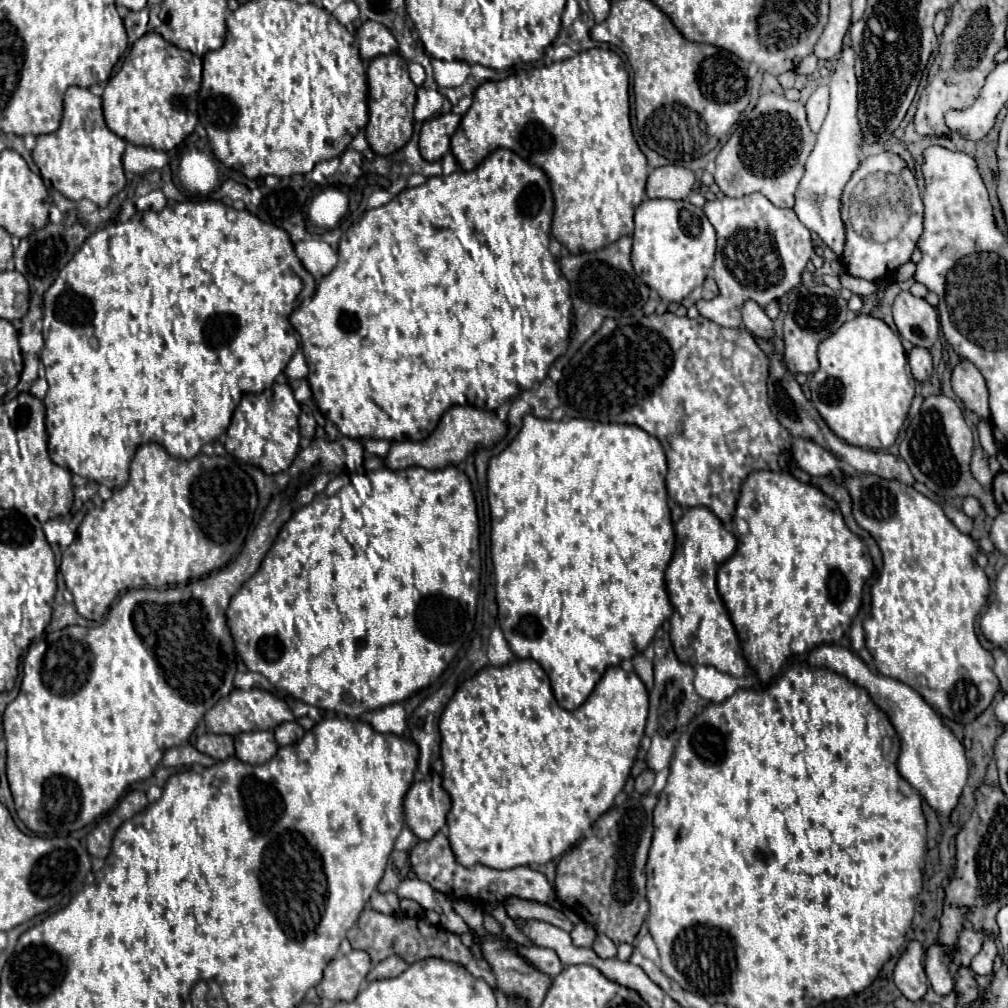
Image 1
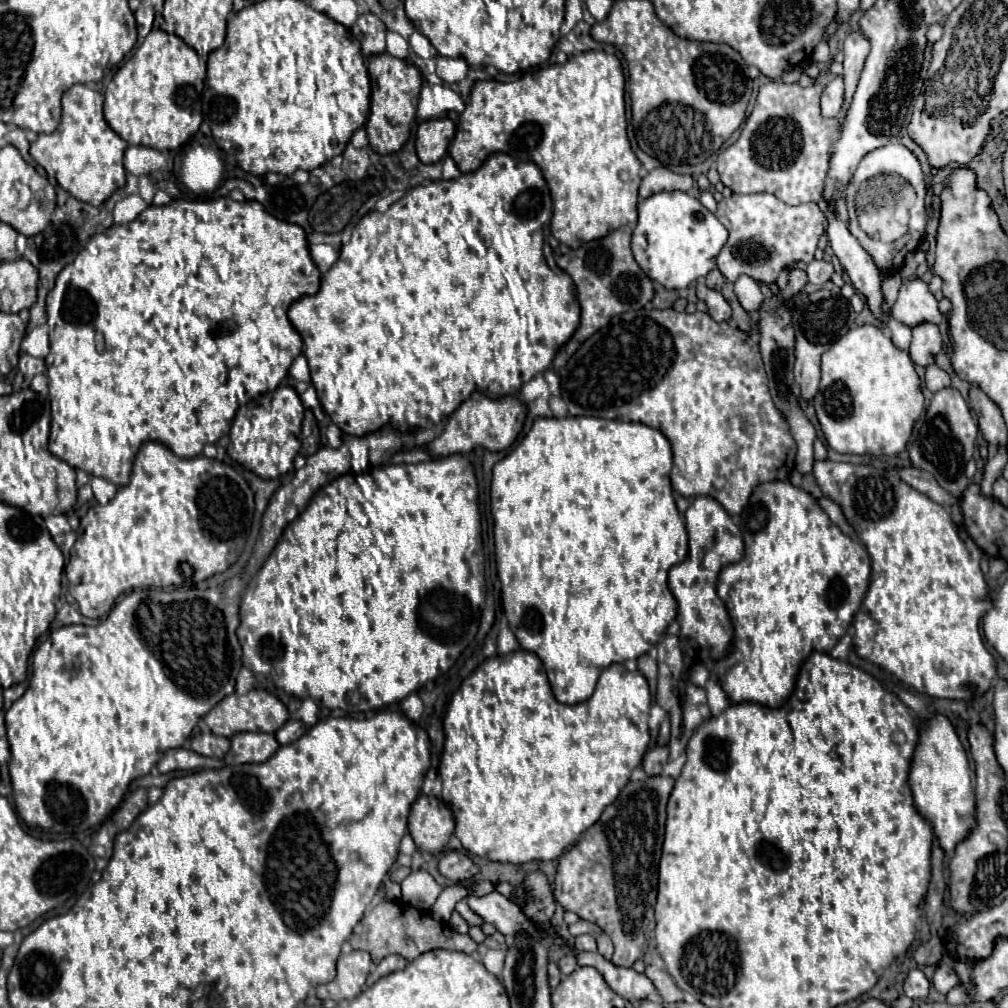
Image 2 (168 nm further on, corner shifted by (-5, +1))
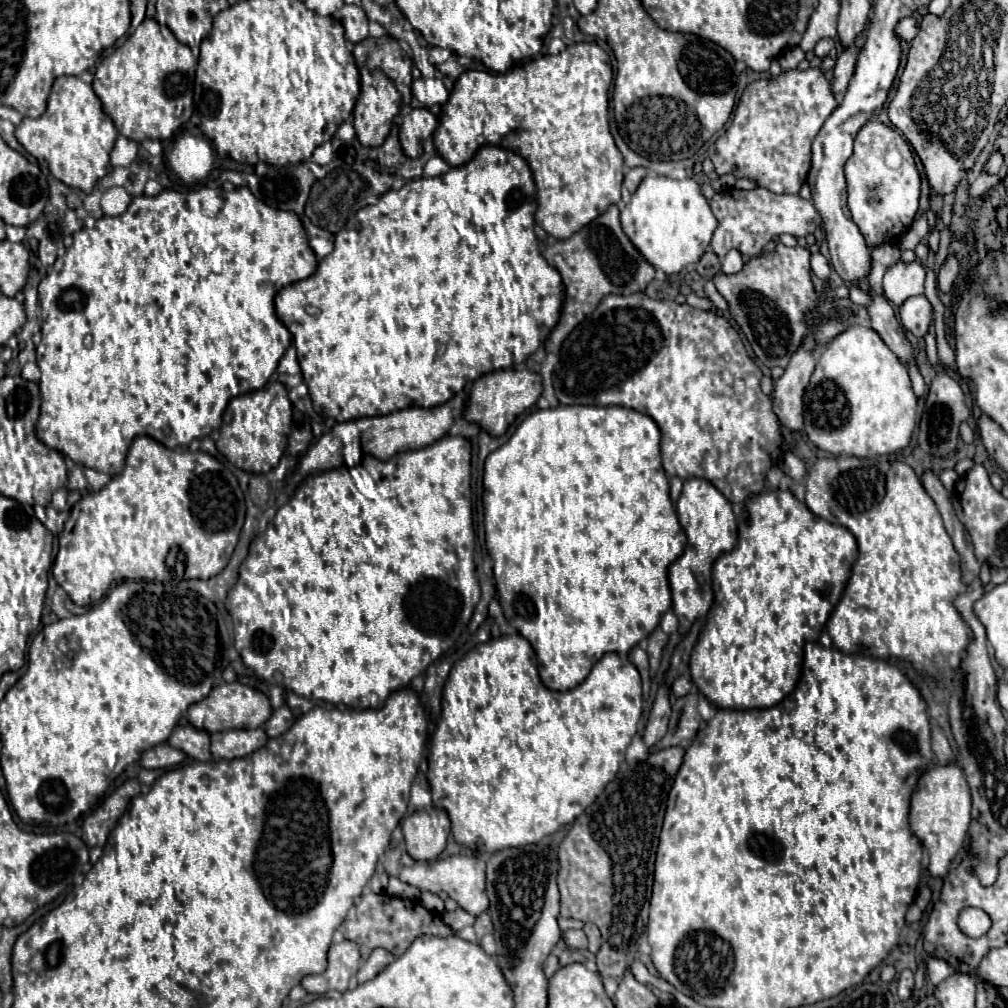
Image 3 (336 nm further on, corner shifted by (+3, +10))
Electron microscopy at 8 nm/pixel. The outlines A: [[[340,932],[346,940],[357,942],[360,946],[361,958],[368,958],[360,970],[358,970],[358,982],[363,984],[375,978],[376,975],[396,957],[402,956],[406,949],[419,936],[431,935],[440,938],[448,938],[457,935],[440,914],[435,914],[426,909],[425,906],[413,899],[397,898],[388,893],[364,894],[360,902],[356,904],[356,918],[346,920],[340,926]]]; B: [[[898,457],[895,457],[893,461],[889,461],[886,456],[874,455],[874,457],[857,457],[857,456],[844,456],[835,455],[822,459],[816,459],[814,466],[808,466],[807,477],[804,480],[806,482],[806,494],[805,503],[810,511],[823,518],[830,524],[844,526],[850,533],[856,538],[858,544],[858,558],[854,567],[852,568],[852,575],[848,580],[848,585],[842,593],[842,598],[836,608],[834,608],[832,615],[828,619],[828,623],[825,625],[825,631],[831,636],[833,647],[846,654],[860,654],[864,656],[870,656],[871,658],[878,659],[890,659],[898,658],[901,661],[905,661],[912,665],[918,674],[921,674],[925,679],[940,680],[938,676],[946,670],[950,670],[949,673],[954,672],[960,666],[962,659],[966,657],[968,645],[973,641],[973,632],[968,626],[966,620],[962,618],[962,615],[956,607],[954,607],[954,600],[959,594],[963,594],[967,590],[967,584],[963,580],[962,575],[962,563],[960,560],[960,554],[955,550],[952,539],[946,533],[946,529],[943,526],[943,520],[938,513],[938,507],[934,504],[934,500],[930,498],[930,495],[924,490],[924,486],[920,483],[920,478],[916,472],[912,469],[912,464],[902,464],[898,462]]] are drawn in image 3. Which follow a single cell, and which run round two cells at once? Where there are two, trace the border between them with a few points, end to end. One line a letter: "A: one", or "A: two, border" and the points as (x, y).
A: two, border (397, 956), (380, 946), (376, 947), (368, 957)
B: one

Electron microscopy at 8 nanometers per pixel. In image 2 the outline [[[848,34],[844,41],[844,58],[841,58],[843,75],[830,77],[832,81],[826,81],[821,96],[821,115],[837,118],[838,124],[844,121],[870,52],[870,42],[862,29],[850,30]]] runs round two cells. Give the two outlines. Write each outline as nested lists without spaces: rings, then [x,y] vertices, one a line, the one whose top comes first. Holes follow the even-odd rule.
[[[862,29],[848,31],[848,37],[844,41],[844,58],[841,61],[844,66],[843,78],[845,82],[845,100],[843,100],[843,109],[837,115],[838,124],[843,123],[848,107],[856,92],[856,86],[863,67],[870,52],[870,42]]]
[[[832,76],[830,79],[832,81],[830,83],[826,81],[821,96],[821,115],[827,118],[837,118],[845,100],[845,82],[843,76]]]

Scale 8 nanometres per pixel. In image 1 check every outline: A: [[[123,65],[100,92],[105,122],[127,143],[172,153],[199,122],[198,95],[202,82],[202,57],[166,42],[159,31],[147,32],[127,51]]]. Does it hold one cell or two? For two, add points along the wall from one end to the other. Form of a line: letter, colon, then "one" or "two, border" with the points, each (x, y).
A: one

